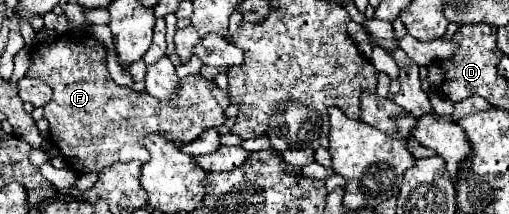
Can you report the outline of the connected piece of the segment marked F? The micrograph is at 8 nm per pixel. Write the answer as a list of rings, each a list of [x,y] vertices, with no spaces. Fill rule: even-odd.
[[[67,32],[53,42],[41,42],[31,52],[27,76],[53,88],[53,98],[44,106],[49,140],[75,172],[101,172],[113,162],[145,162],[149,160],[149,152],[141,144],[145,136],[163,134],[169,140],[187,144],[201,132],[219,128],[227,120],[213,96],[213,88],[217,88],[215,80],[207,80],[203,74],[181,78],[171,100],[157,100],[147,92],[133,92],[129,86],[119,86],[109,78],[107,50],[95,46],[95,38],[81,32]]]

